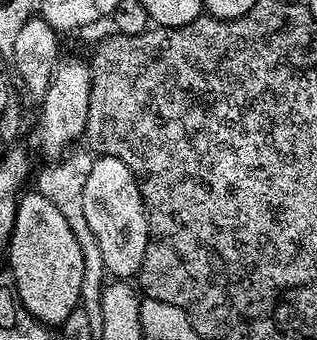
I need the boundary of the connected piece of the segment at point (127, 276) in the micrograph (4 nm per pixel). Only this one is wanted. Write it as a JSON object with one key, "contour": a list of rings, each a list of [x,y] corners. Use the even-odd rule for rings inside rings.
{"contour":[[[98,156],[92,162],[88,182],[84,182],[84,218],[88,218],[88,230],[96,234],[100,242],[100,255],[111,277],[129,281],[142,271],[144,254],[148,246],[148,218],[142,201],[138,177],[120,158]]]}

